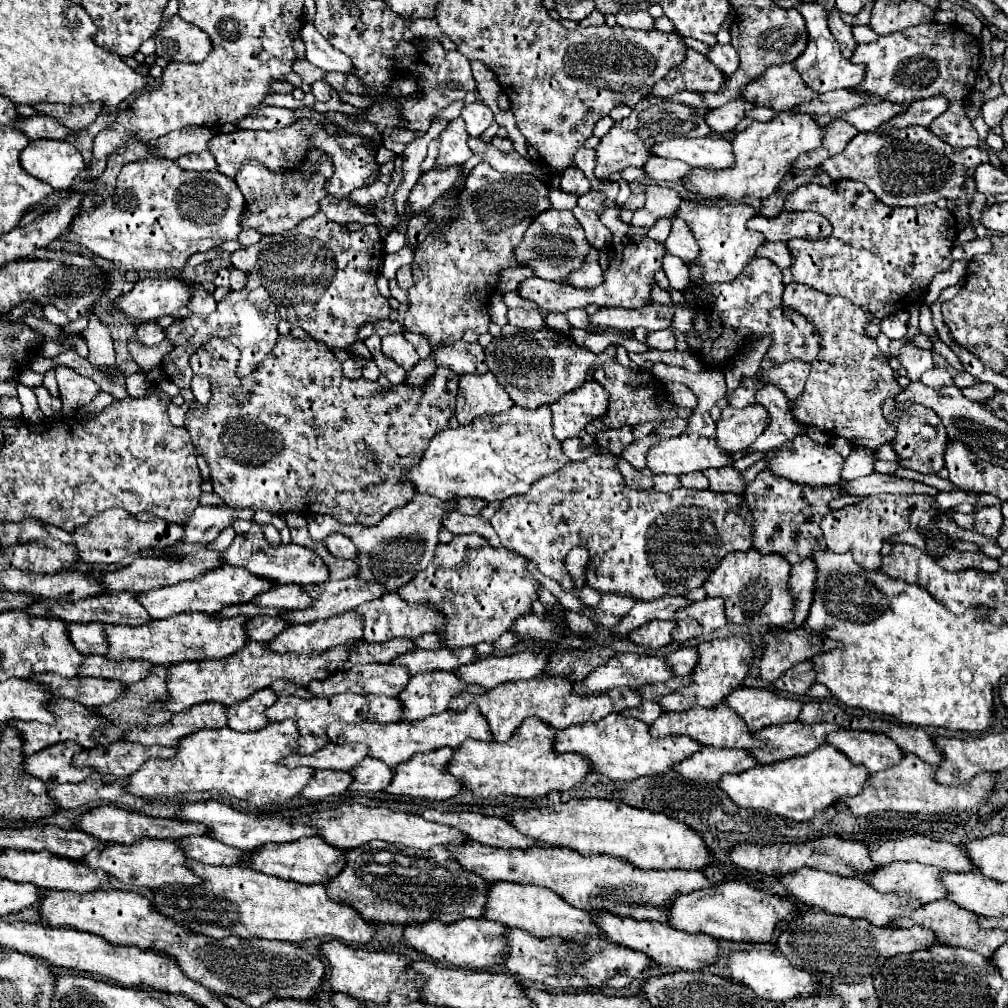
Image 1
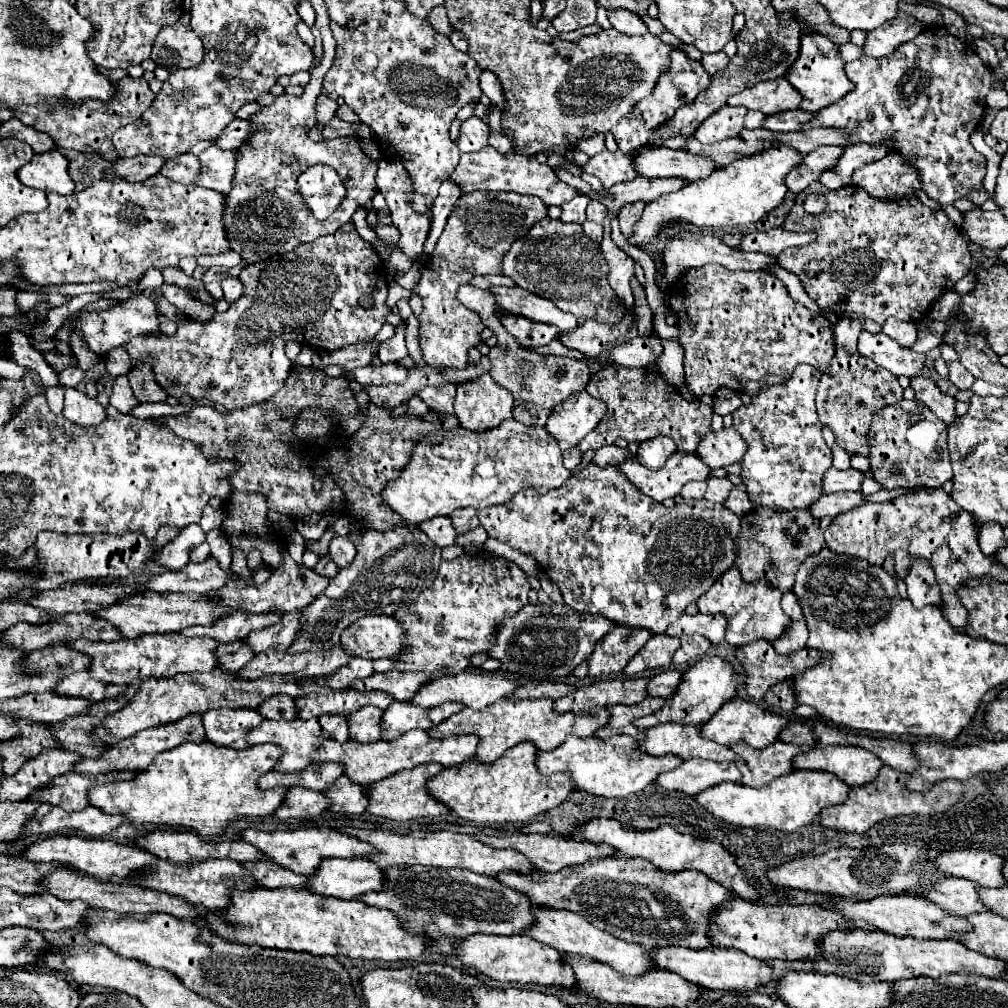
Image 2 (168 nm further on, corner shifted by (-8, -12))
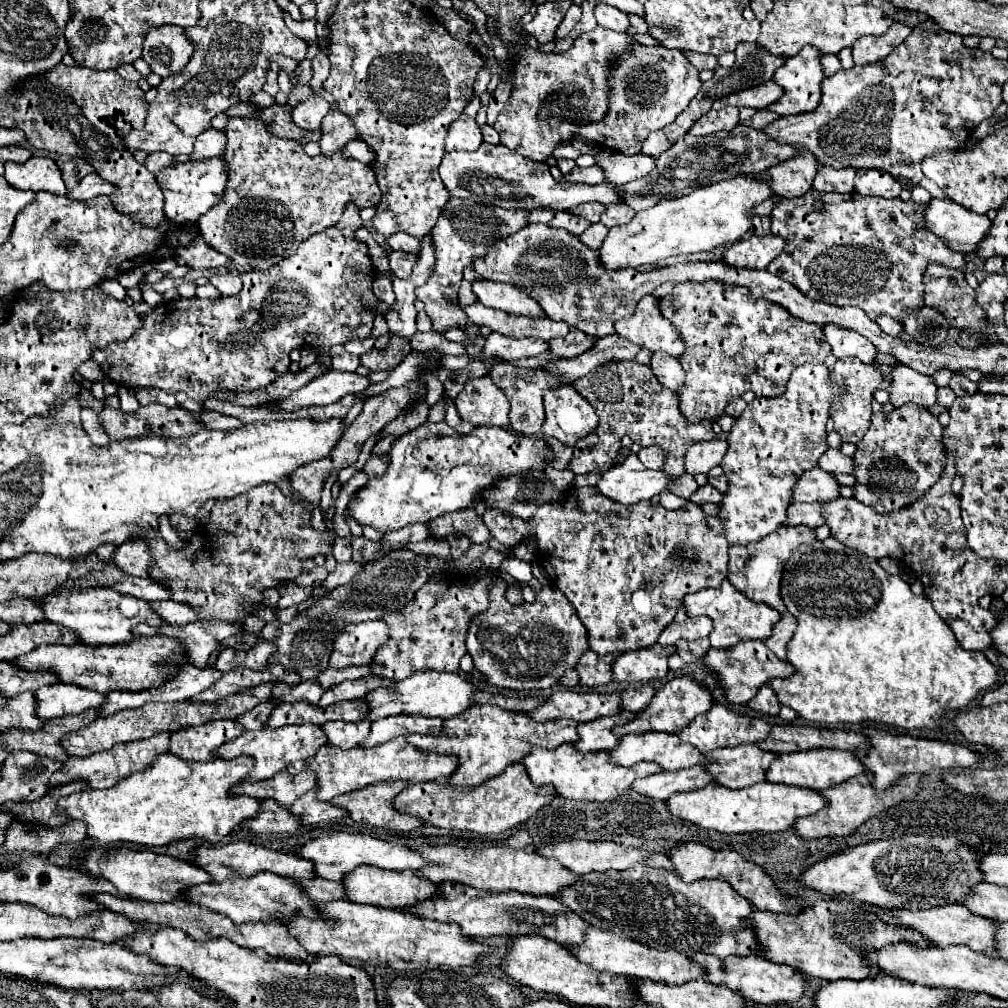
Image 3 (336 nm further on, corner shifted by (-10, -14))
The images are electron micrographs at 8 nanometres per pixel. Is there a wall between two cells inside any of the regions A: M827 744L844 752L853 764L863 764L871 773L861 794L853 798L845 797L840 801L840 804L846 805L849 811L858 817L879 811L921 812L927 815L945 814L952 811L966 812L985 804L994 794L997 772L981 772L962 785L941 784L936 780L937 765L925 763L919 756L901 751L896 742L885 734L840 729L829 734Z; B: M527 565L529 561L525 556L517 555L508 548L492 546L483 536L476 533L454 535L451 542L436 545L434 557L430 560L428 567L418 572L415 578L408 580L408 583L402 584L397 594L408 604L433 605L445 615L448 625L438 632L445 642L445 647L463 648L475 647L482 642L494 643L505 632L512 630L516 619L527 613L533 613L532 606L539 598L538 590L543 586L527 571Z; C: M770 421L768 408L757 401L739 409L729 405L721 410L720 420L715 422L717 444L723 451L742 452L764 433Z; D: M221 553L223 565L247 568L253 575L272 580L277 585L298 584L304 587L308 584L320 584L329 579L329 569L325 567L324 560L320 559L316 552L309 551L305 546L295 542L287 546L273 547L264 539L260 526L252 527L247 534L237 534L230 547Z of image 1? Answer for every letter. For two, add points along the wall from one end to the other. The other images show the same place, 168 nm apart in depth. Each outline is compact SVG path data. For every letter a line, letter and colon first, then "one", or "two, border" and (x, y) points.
A: two, border (905, 753), (895, 764), (871, 773)
B: one
C: one
D: one

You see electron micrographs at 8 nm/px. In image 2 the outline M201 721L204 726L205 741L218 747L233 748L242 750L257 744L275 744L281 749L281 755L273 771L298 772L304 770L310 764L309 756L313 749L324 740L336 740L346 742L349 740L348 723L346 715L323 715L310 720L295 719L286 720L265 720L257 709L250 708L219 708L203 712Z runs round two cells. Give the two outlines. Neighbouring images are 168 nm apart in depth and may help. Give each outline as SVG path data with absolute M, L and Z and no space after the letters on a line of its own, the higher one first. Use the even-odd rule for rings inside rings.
M219 708L203 712L201 721L204 726L205 741L218 747L242 750L248 748L247 734L263 723L257 709Z
M323 715L317 716L310 720L295 719L286 720L265 720L260 723L259 727L254 728L247 734L247 742L249 746L257 744L275 744L281 749L281 755L276 763L273 771L280 772L298 772L304 770L310 764L309 756L313 749L320 745L324 740L336 740L336 742L346 742L349 740L348 723L346 715Z

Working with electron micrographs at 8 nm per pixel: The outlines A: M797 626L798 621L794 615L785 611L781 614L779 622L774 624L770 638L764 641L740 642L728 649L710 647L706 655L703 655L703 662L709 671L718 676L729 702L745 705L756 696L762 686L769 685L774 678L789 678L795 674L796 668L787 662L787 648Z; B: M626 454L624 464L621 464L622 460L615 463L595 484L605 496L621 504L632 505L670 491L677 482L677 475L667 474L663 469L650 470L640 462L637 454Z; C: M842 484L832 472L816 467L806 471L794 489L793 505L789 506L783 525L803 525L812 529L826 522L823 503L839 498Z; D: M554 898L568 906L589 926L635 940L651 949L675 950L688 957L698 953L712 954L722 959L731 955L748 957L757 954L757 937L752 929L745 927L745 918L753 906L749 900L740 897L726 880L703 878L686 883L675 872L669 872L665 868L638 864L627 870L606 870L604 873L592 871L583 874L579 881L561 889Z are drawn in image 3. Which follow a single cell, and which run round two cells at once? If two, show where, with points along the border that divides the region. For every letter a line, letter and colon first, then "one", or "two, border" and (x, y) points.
A: two, border (763, 641), (774, 654), (786, 660)
B: one
C: two, border (823, 502), (795, 501), (793, 503)
D: one

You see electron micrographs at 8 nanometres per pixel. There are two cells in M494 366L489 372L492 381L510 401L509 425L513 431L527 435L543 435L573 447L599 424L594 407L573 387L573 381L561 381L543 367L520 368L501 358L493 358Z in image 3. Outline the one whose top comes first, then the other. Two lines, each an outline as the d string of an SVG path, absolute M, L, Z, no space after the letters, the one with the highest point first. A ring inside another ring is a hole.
M495 357L493 359L496 362L494 362L489 376L492 377L494 384L506 394L506 397L510 401L509 425L511 429L521 432L521 434L539 435L545 419L544 393L547 393L547 390L556 390L560 386L573 385L573 381L569 381L568 379L561 381L555 378L553 373L547 372L543 367L520 368L520 366L514 366L514 364L501 358Z
M573 385L560 386L556 390L547 390L544 393L545 419L541 429L543 437L554 438L568 447L573 447L591 432L595 432L599 424L599 416L594 407L581 396Z

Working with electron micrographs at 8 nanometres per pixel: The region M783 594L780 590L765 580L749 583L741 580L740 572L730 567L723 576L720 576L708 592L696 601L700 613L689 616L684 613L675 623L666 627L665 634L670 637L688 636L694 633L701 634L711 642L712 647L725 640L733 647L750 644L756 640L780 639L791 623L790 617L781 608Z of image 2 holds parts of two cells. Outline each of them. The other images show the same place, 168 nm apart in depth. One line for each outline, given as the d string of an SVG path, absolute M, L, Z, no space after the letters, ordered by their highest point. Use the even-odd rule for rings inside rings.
M730 567L708 592L700 596L696 606L700 613L722 614L728 621L725 641L733 647L739 647L761 639L773 642L787 631L791 620L781 608L782 596L780 590L773 588L765 580L744 582L741 580L740 572L735 567Z
M684 613L675 623L666 627L665 634L670 637L688 636L694 633L701 634L711 642L712 647L725 640L728 621L722 614L698 613L689 616Z

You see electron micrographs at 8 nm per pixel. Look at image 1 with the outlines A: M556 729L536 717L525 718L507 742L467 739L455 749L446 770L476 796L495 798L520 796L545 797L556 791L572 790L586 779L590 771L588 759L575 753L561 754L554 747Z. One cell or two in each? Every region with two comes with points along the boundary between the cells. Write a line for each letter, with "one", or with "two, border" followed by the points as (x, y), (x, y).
A: one

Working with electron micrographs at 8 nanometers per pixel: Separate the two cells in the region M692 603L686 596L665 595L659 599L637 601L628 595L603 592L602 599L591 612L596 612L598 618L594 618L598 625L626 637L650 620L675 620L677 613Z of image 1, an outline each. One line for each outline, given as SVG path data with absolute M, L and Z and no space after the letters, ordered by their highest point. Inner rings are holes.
M603 592L598 605L591 608L596 612L595 621L598 625L614 630L615 626L624 619L628 611L637 603L637 599L629 598L628 595L617 595L616 592Z
M665 595L659 599L637 601L632 610L624 616L613 630L618 636L627 636L639 626L650 620L675 620L677 613L683 608L691 606L693 602L686 596Z

